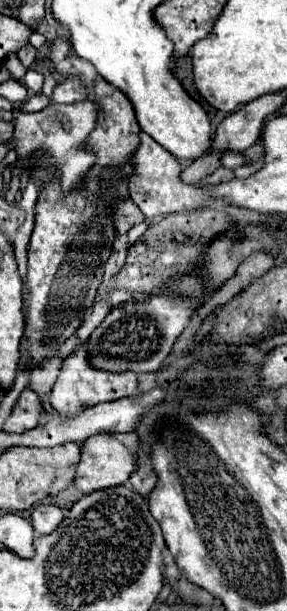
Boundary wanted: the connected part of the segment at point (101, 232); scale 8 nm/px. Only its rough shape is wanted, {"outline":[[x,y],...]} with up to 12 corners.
{"outline":[[65,40],[49,58],[99,104],[81,190],[37,200],[23,362],[35,368],[93,306],[127,198],[139,122]]}

